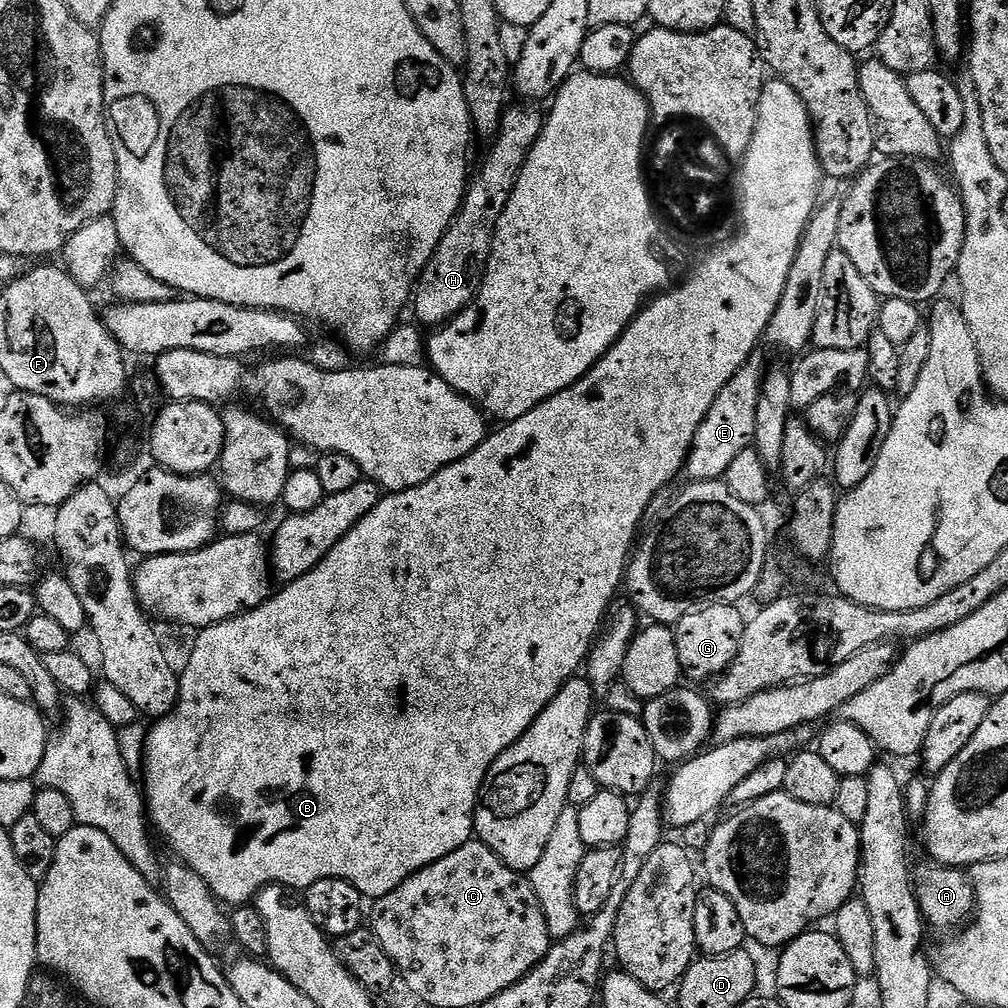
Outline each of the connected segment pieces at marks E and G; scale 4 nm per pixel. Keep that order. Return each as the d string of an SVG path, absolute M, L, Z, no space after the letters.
M753 354L744 365L722 386L722 394L714 398L714 406L702 418L702 426L698 426L698 434L694 434L692 448L688 451L686 476L688 480L720 480L730 470L730 462L734 462L742 450L753 447L754 421L758 414L758 394L764 385L765 375L770 367L770 361L761 354Z
M711 604L708 608L700 608L683 616L674 626L676 645L678 646L678 662L681 673L692 680L705 680L711 682L718 676L723 676L728 667L734 662L740 644L744 640L744 625L746 616L740 613L741 609L735 604Z

